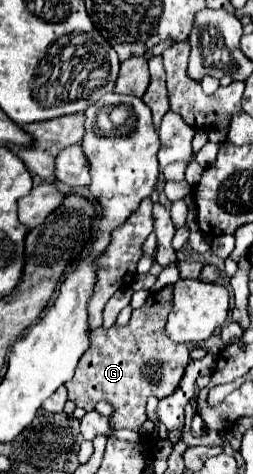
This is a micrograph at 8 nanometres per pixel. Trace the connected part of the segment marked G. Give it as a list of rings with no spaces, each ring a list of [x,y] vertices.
[[[163,288],[159,292],[153,292],[147,298],[147,304],[133,310],[133,316],[129,320],[127,326],[111,326],[111,328],[97,328],[90,331],[89,350],[81,356],[75,376],[65,384],[69,390],[69,400],[73,400],[79,408],[83,410],[93,410],[97,402],[105,400],[109,404],[113,404],[115,414],[111,416],[111,426],[115,430],[121,428],[129,428],[129,430],[139,430],[145,422],[145,402],[149,396],[157,396],[157,398],[165,398],[169,394],[173,394],[173,390],[177,388],[185,366],[189,362],[189,352],[191,346],[189,344],[175,344],[165,336],[165,318],[171,310],[171,296],[173,296],[173,288]]]

